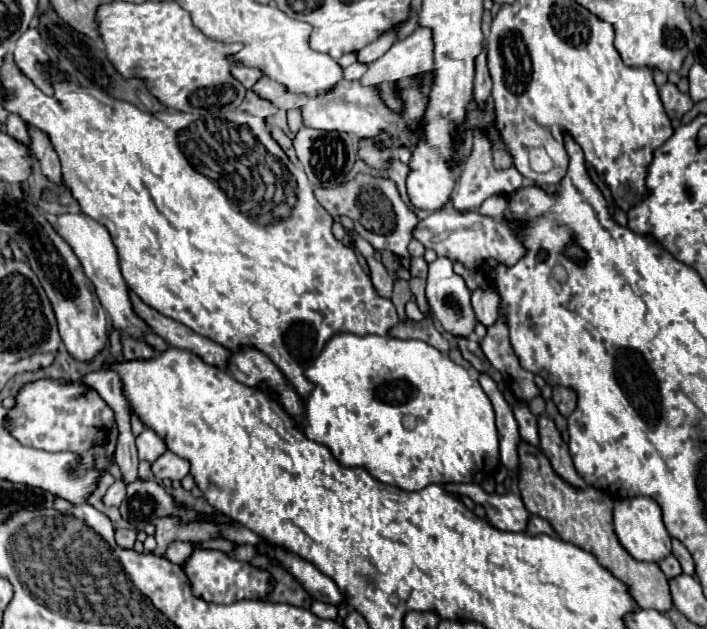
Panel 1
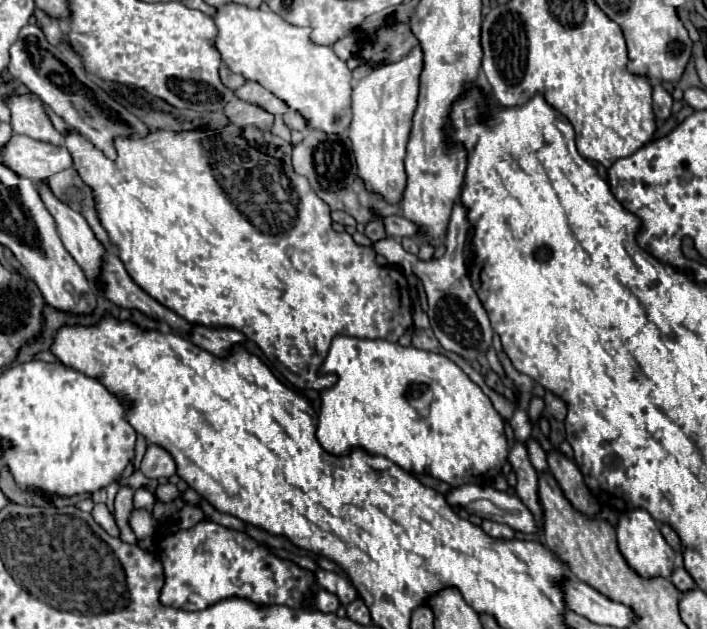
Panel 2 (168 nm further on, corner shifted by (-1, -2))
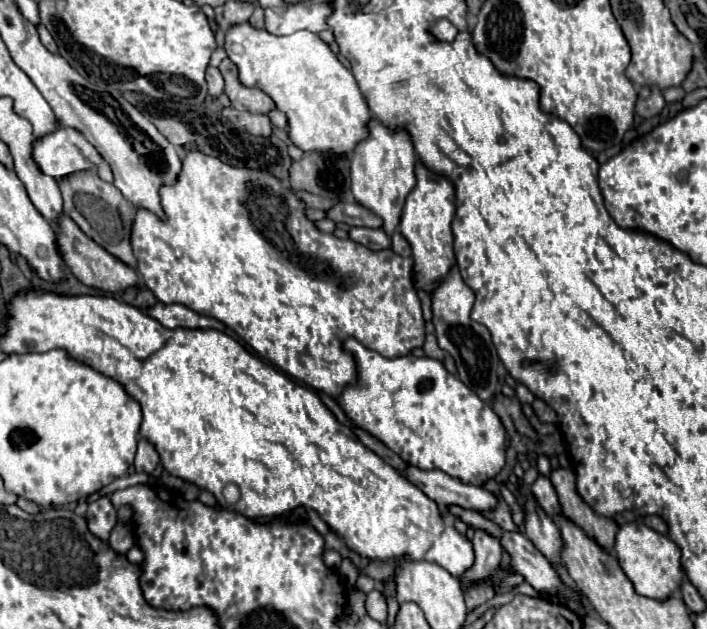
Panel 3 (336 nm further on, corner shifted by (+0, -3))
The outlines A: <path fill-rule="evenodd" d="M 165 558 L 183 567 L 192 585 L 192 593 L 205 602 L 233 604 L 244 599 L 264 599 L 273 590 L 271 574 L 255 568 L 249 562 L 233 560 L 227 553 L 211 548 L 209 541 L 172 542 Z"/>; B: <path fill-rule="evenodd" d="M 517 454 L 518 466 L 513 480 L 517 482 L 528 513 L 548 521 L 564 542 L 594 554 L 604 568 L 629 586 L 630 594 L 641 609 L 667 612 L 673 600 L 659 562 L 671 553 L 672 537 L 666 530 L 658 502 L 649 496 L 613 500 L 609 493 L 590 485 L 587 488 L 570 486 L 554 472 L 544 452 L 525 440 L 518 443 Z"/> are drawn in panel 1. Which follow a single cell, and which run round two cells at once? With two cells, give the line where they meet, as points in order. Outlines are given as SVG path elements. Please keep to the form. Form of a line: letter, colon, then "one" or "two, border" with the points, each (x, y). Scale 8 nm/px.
A: two, border (210, 547), (197, 548), (182, 566)
B: two, border (614, 500), (612, 502), (612, 524), (619, 543), (636, 559), (658, 563)

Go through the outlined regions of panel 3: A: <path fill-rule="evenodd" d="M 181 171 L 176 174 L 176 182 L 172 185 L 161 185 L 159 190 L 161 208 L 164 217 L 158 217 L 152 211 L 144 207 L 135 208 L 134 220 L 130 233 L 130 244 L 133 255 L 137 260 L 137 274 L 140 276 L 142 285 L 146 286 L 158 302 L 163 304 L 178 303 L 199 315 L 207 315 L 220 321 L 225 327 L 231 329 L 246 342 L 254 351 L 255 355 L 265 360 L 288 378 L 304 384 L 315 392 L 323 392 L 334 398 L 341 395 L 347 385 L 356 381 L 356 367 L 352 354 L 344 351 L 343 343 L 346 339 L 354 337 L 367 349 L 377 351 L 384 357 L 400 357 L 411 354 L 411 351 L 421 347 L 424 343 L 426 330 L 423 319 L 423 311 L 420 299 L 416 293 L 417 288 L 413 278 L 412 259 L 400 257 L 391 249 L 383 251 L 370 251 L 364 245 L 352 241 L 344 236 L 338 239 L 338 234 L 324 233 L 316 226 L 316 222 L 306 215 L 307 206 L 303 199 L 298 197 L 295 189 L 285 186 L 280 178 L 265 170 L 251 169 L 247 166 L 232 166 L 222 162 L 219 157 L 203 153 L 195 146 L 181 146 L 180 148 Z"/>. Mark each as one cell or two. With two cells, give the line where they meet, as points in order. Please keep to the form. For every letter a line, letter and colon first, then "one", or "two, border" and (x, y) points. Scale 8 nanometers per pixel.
A: one

